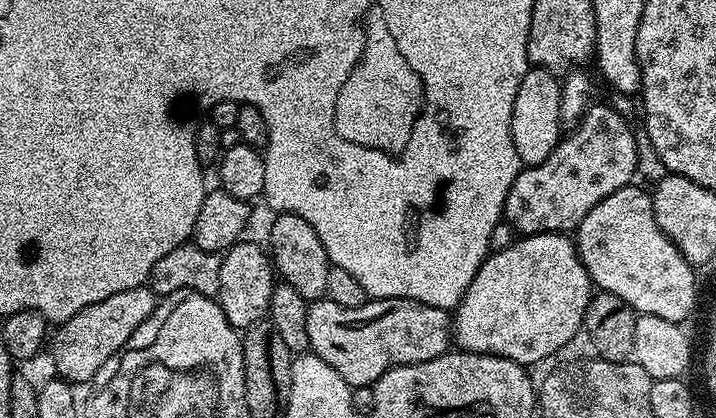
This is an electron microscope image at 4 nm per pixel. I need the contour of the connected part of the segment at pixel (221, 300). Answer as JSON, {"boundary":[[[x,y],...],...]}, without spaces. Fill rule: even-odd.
{"boundary":[[[241,239],[240,243],[223,253],[215,299],[237,330],[247,330],[269,315],[273,287],[274,265],[269,253],[261,245]]]}

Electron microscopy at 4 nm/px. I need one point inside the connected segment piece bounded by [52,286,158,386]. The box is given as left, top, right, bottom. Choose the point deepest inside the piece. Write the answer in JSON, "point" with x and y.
{"point":[95,335]}

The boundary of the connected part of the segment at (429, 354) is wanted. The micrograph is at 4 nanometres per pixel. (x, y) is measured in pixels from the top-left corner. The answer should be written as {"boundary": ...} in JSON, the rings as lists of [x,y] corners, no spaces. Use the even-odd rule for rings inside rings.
{"boundary":[[[327,298],[314,300],[308,304],[306,327],[311,355],[322,358],[326,366],[334,366],[334,370],[338,370],[338,374],[342,374],[342,378],[353,388],[367,388],[375,384],[376,380],[382,378],[382,374],[386,374],[386,370],[391,368],[438,358],[442,353],[449,351],[454,340],[452,320],[445,309],[406,298],[370,298],[362,306],[353,308],[338,306],[338,302]]]}

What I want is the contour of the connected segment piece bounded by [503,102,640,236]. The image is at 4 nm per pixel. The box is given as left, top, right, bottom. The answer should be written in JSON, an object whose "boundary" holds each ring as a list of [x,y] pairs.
{"boundary":[[[593,103],[587,115],[573,127],[546,158],[546,162],[521,167],[504,203],[503,219],[520,236],[547,232],[575,233],[576,227],[614,190],[633,183],[640,148],[628,120],[608,104]]]}

